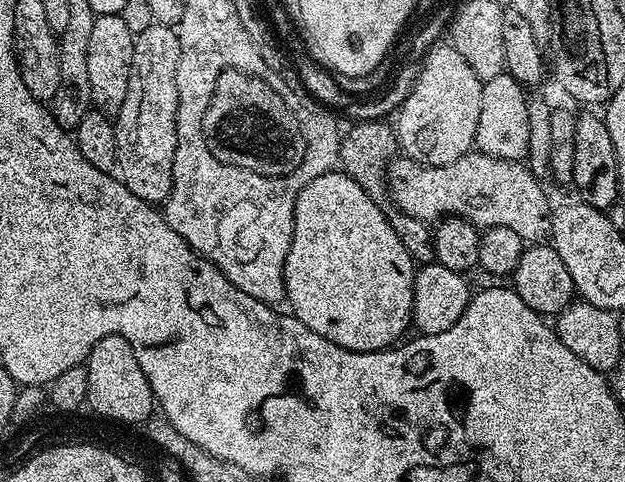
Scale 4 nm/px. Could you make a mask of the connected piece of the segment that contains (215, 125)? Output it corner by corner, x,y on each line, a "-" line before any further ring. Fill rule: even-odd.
229,68
218,76
203,119
203,137
210,153
222,164
236,165
262,176
285,176
296,169
304,157
304,138
299,121
289,110
286,99
269,87
262,77
252,76
242,69

